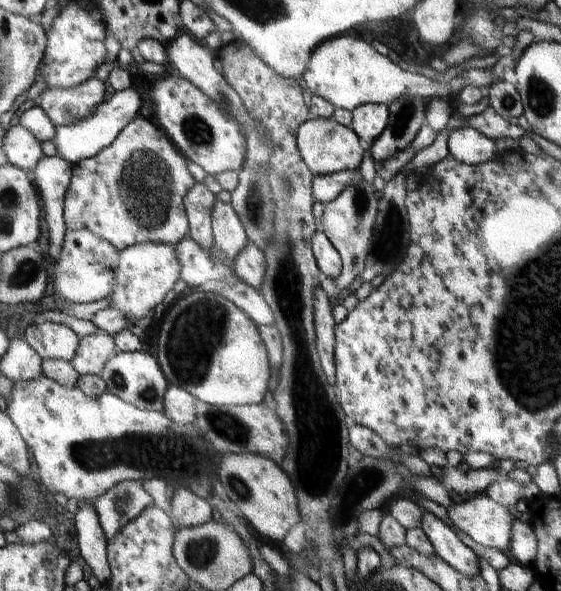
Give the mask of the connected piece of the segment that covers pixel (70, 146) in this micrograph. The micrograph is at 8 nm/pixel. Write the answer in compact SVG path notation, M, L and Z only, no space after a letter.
M131 85L122 91L115 91L115 94L110 99L103 101L90 117L81 119L72 125L55 127L56 135L52 141L55 144L55 148L57 148L57 156L72 165L80 160L95 156L117 138L123 127L127 126L129 122L140 114L140 109L145 104L146 100L141 97L135 85Z

